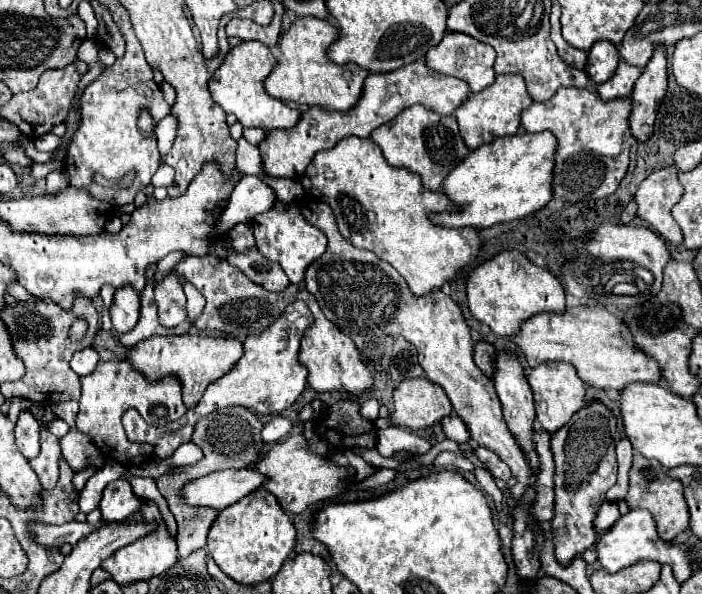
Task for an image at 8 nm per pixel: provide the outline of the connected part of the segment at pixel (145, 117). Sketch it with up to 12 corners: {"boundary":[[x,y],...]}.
{"boundary":[[143,108],[139,110],[137,128],[143,136],[155,132],[153,116]]}

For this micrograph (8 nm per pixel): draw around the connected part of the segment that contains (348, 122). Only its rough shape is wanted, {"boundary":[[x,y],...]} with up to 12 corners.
{"boundary":[[421,60],[369,74],[351,110],[311,106],[267,132],[263,174],[299,178],[319,150],[421,104],[451,114],[467,82]]}

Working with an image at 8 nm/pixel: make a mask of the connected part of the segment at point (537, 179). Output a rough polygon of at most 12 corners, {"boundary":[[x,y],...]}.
{"boundary":[[555,136],[479,146],[441,192],[439,226],[481,230],[551,200]]}

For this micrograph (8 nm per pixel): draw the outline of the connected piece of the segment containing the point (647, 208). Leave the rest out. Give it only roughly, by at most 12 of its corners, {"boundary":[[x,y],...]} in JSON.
{"boundary":[[677,168],[649,174],[635,192],[637,216],[681,244],[671,208],[683,196]]}

